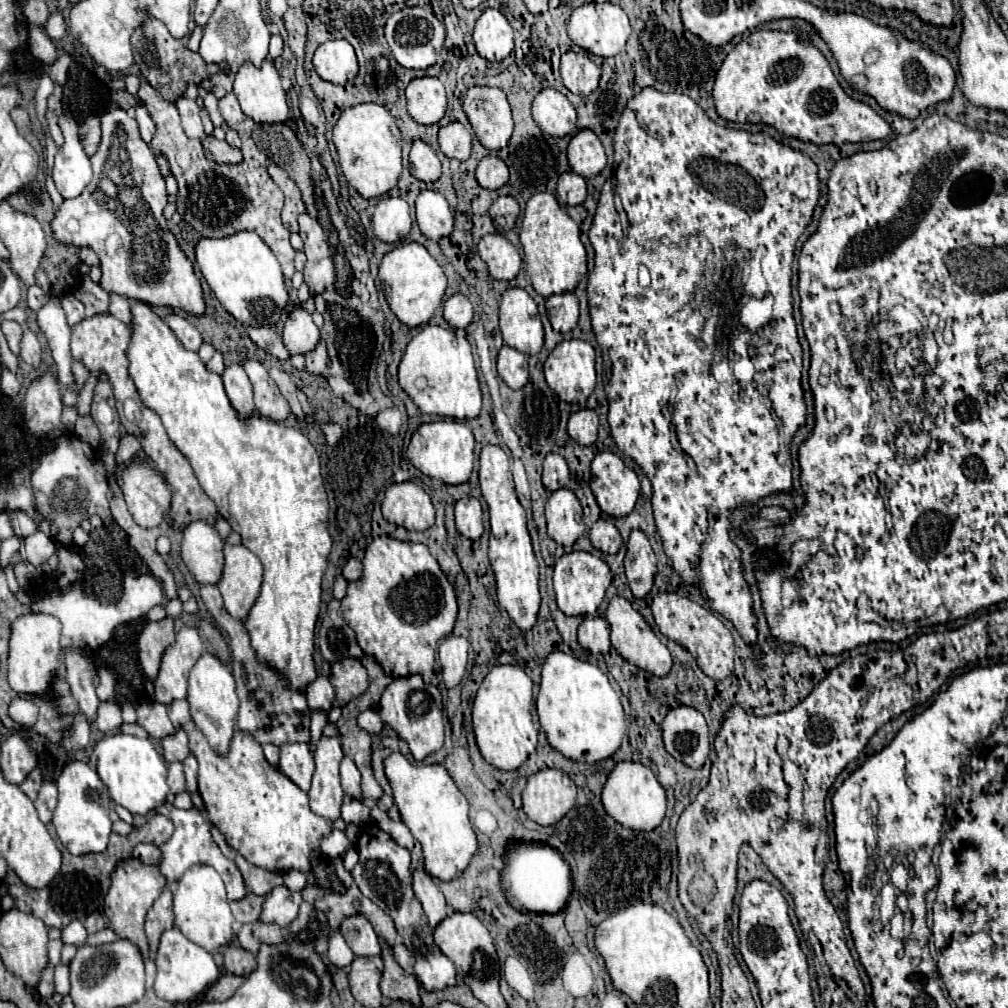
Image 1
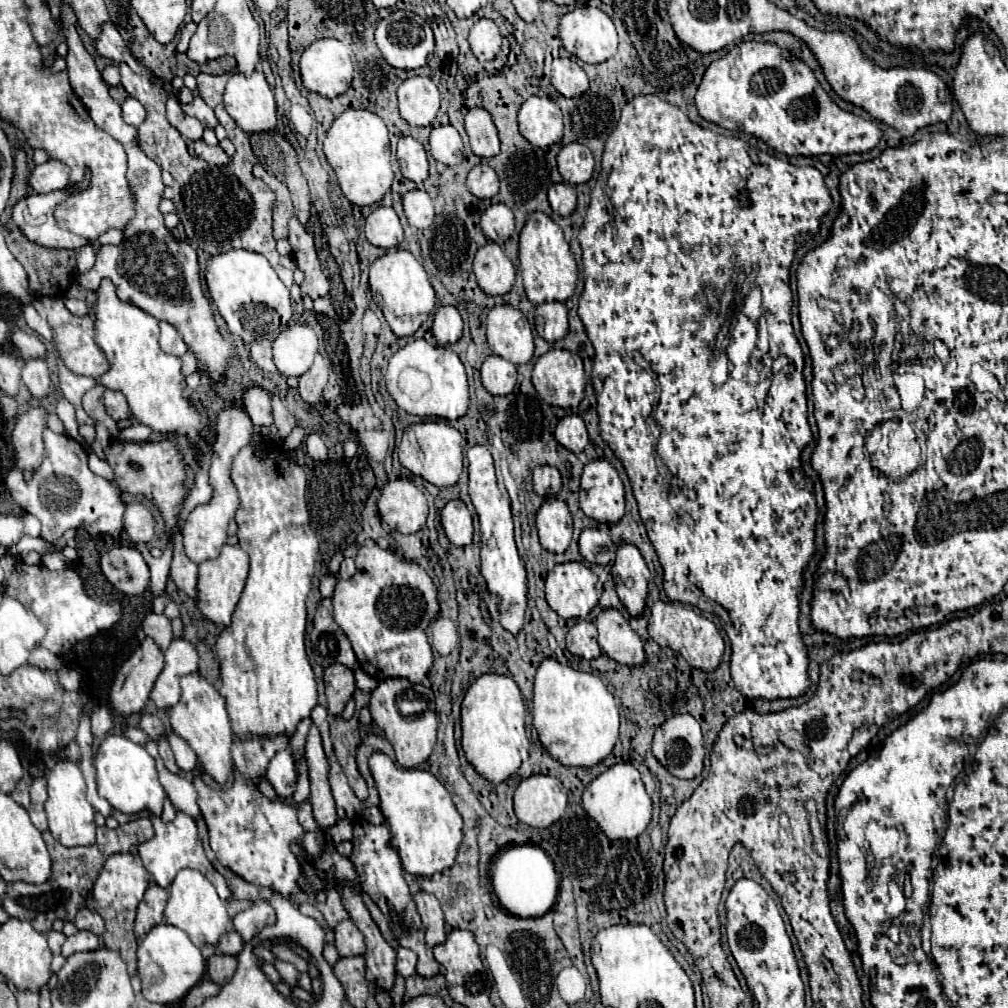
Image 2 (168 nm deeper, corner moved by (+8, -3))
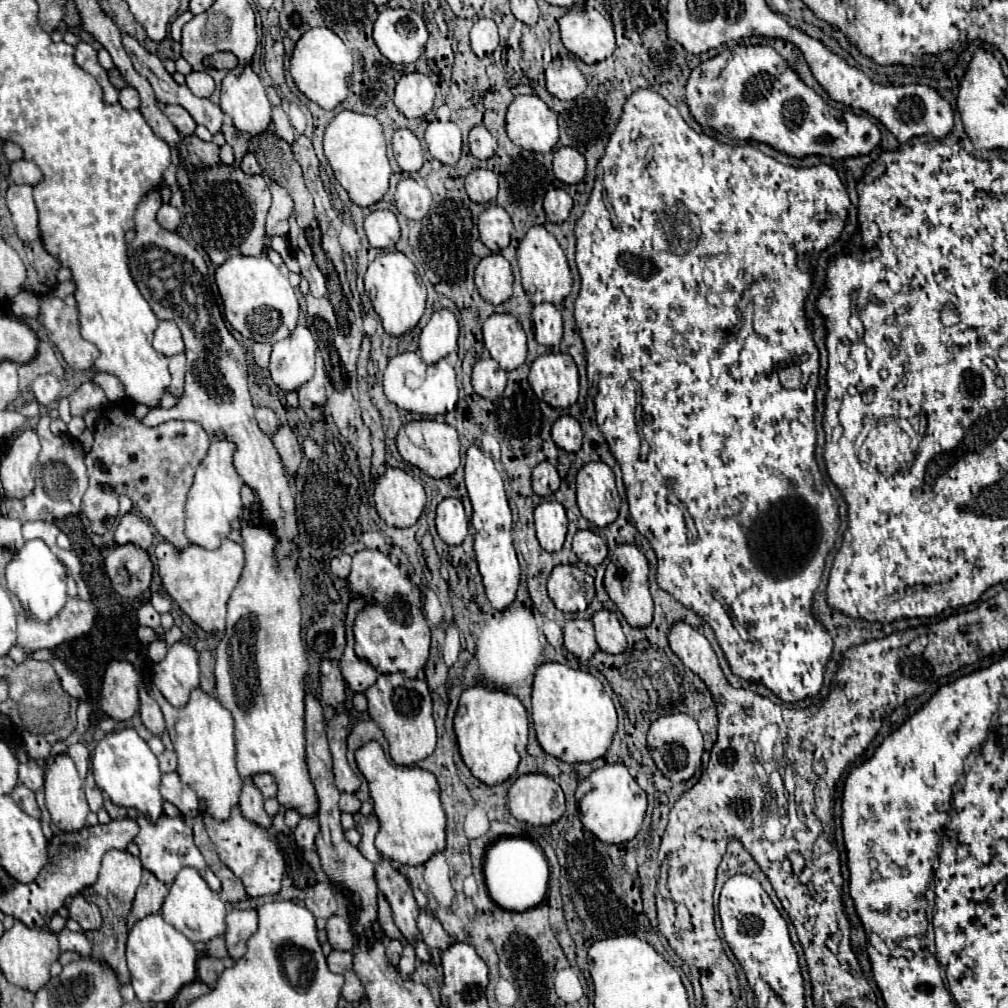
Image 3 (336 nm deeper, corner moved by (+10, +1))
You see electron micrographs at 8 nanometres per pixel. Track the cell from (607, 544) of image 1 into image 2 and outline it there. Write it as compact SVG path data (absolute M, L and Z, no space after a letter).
M584 529L580 535L580 553L590 563L606 565L616 557L616 545L606 531Z

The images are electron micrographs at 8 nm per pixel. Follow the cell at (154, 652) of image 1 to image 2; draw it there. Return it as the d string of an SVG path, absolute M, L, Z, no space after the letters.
M146 637L140 647L124 661L112 683L112 707L122 715L142 711L162 667L164 651L152 637Z

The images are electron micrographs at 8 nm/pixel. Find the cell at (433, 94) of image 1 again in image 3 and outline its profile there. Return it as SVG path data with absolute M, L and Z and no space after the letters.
M408 73L396 83L394 105L408 119L424 117L434 103L436 91L432 81L422 73Z

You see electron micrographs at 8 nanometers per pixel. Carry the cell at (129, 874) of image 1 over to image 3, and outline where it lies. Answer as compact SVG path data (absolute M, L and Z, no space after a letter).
M112 849L110 853L104 855L102 861L102 869L98 873L98 881L92 885L94 891L94 903L98 905L100 913L102 913L102 927L98 929L98 941L100 941L100 955L104 959L106 965L110 965L114 969L114 973L118 975L120 985L130 983L130 973L126 967L126 955L124 955L124 947L126 947L126 937L128 937L128 927L126 927L126 917L130 913L132 901L134 901L134 893L138 889L138 881L142 875L142 863L138 857L130 855L128 851L118 851Z

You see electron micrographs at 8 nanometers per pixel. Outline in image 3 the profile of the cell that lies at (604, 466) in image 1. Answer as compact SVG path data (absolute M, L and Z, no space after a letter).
M588 463L578 471L576 497L582 517L598 529L610 525L618 517L620 497L614 473L606 463Z

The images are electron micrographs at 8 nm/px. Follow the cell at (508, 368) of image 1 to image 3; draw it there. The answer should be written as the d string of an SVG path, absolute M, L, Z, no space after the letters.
M484 357L484 359L476 361L476 365L472 369L472 387L480 397L496 399L504 393L506 371L500 369L500 365L494 359Z

